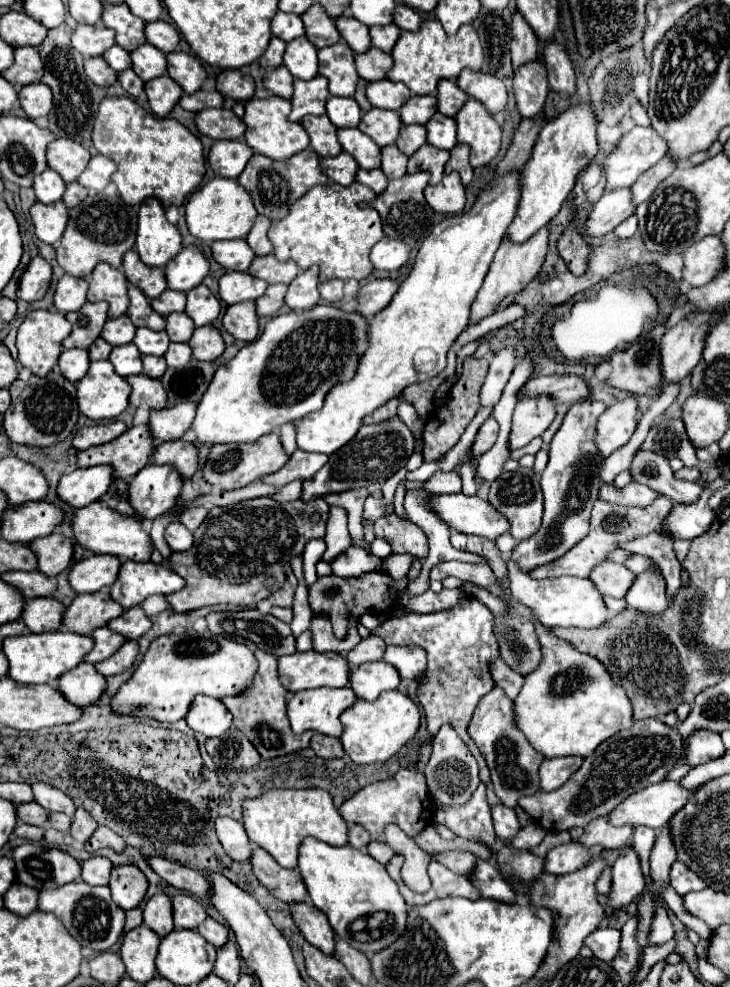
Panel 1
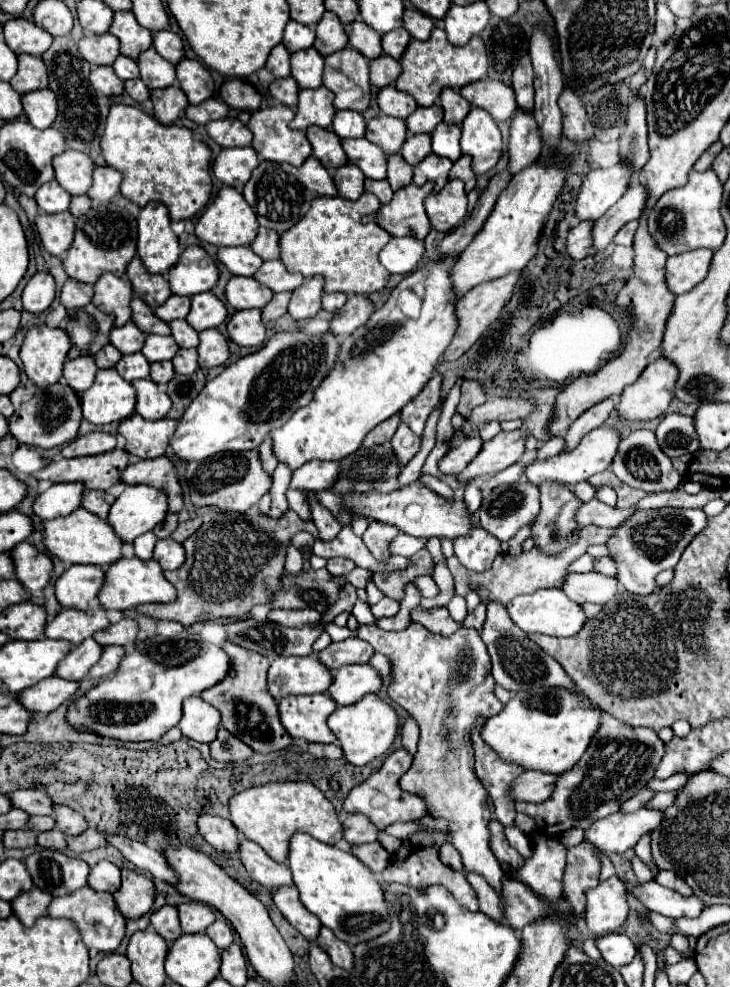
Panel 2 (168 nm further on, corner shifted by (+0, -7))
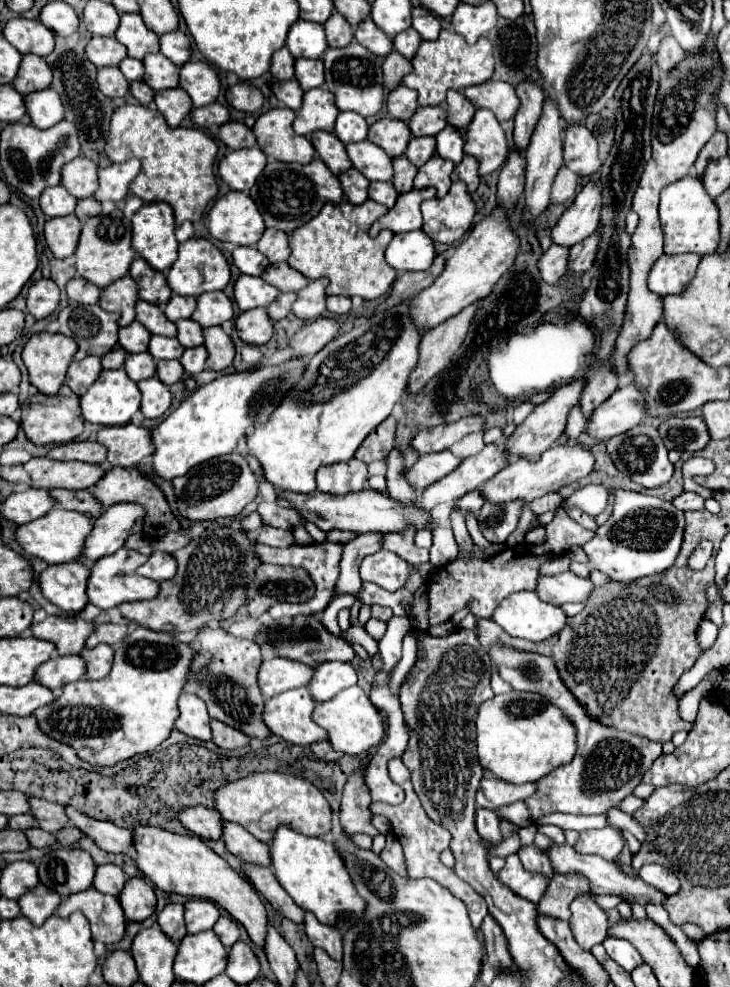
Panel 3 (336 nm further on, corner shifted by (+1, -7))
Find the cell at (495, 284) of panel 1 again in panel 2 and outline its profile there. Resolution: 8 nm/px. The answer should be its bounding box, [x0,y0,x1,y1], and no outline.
[442,272,520,362]

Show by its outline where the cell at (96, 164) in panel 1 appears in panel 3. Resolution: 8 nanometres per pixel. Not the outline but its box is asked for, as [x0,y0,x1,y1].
[95,160,139,202]

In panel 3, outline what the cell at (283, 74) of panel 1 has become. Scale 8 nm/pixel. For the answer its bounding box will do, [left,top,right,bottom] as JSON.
[273,80,303,110]

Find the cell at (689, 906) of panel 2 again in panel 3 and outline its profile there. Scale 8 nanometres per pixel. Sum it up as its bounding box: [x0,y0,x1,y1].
[547,844,665,906]

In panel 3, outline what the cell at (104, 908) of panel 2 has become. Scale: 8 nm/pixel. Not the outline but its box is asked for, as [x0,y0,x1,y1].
[57,888,125,946]

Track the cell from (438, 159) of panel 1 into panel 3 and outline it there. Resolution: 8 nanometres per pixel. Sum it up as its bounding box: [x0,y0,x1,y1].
[415,154,455,196]

